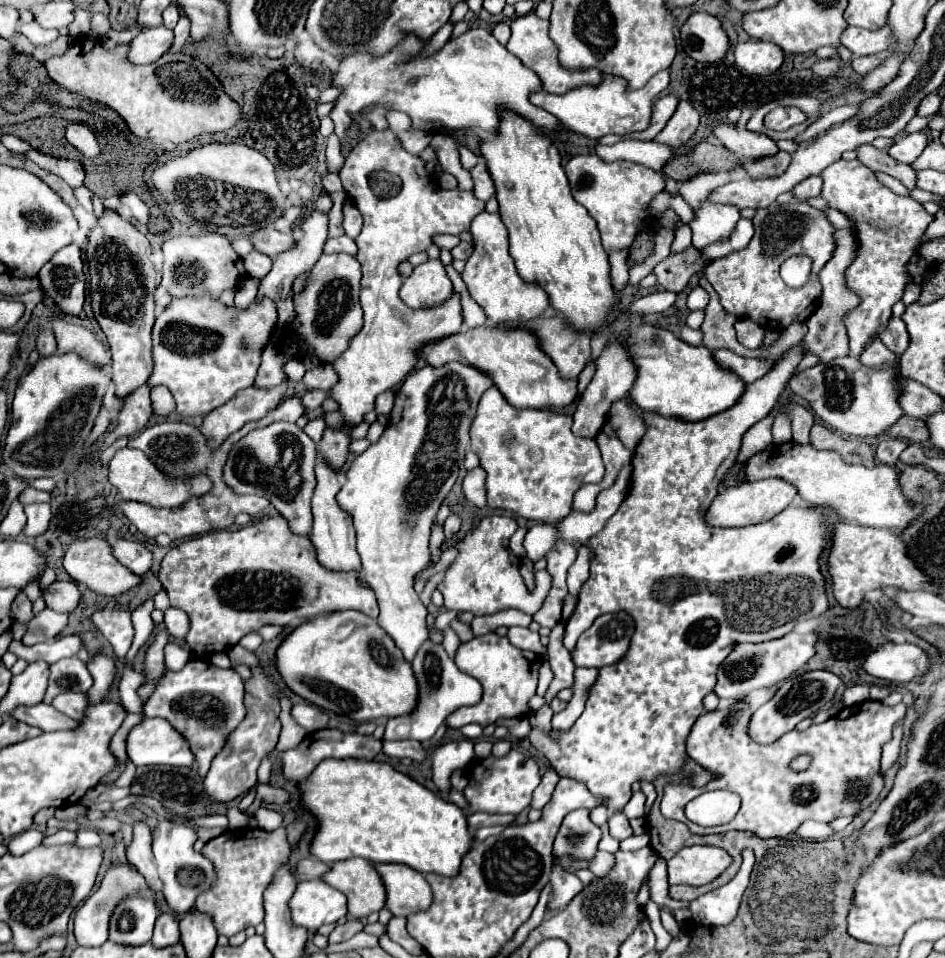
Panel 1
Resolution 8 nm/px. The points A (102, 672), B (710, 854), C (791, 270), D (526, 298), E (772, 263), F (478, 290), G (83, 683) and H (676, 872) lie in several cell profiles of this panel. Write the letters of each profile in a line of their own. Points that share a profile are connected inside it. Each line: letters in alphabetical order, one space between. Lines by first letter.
A
B H
C
D F
E
G

